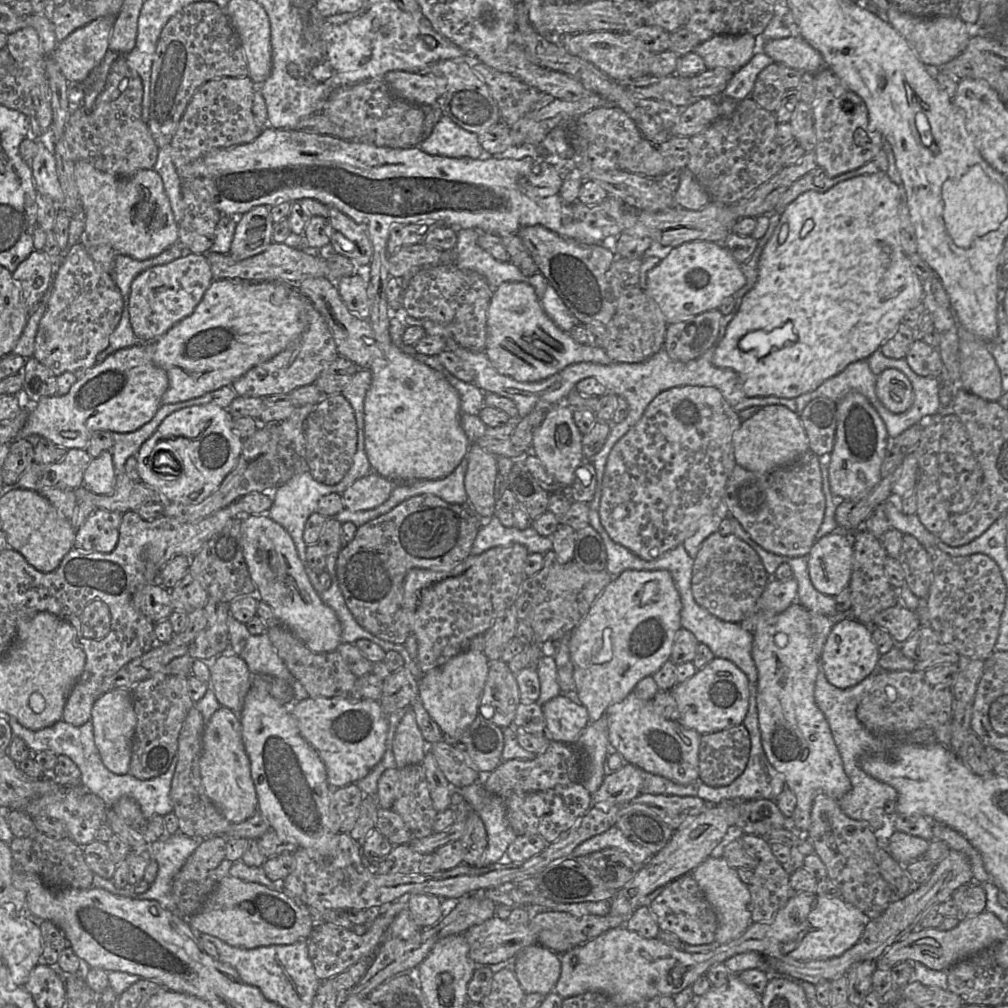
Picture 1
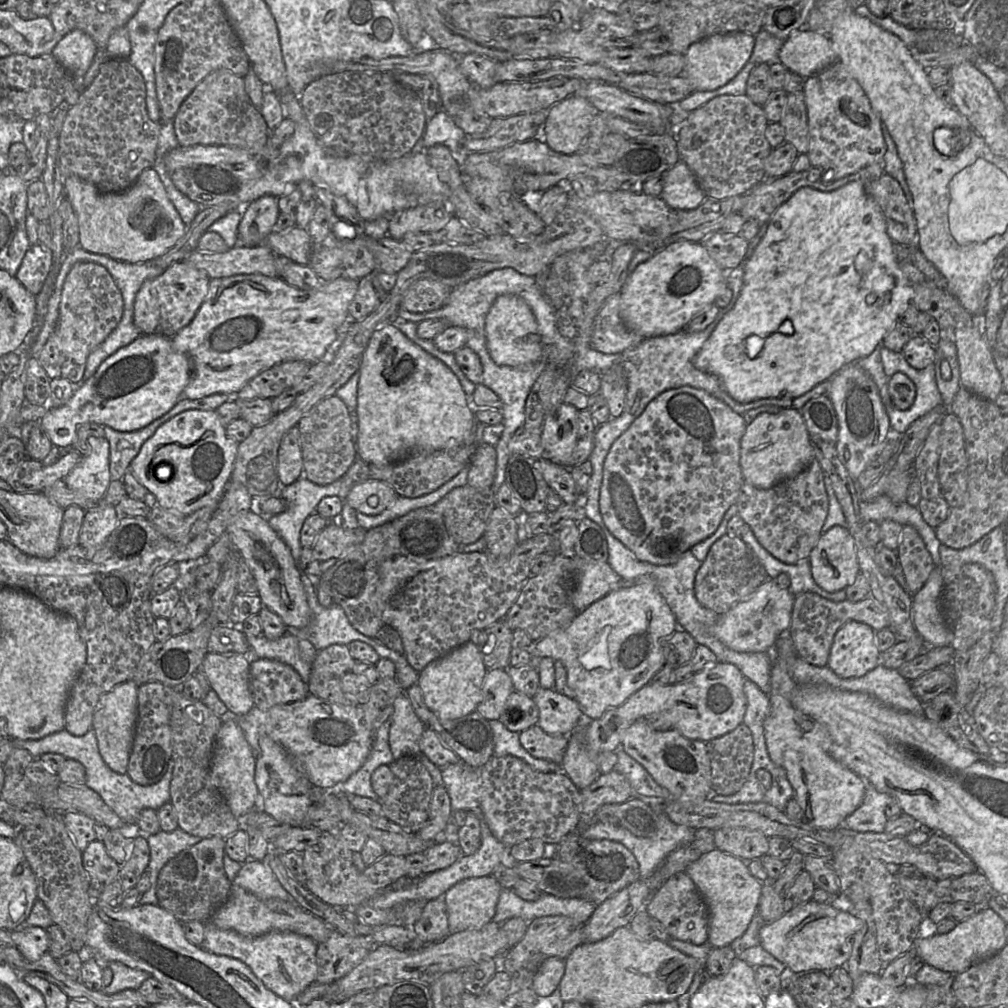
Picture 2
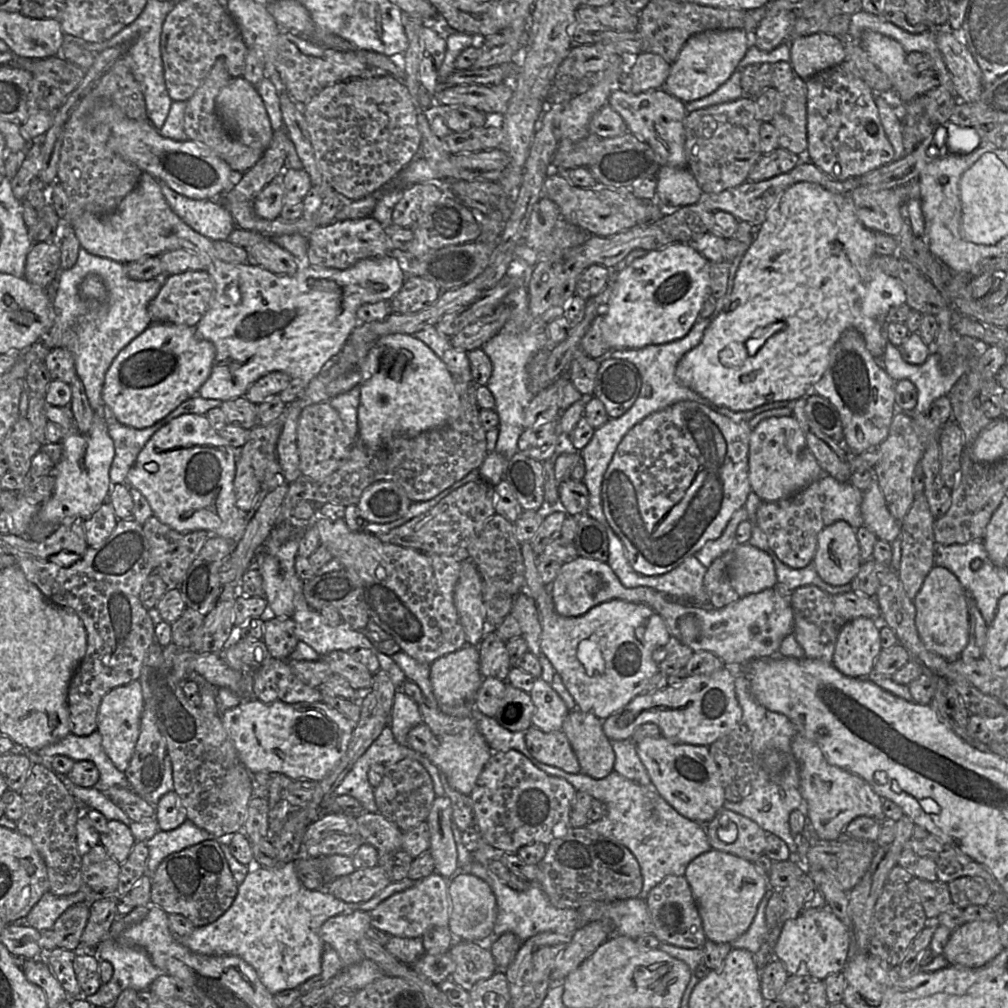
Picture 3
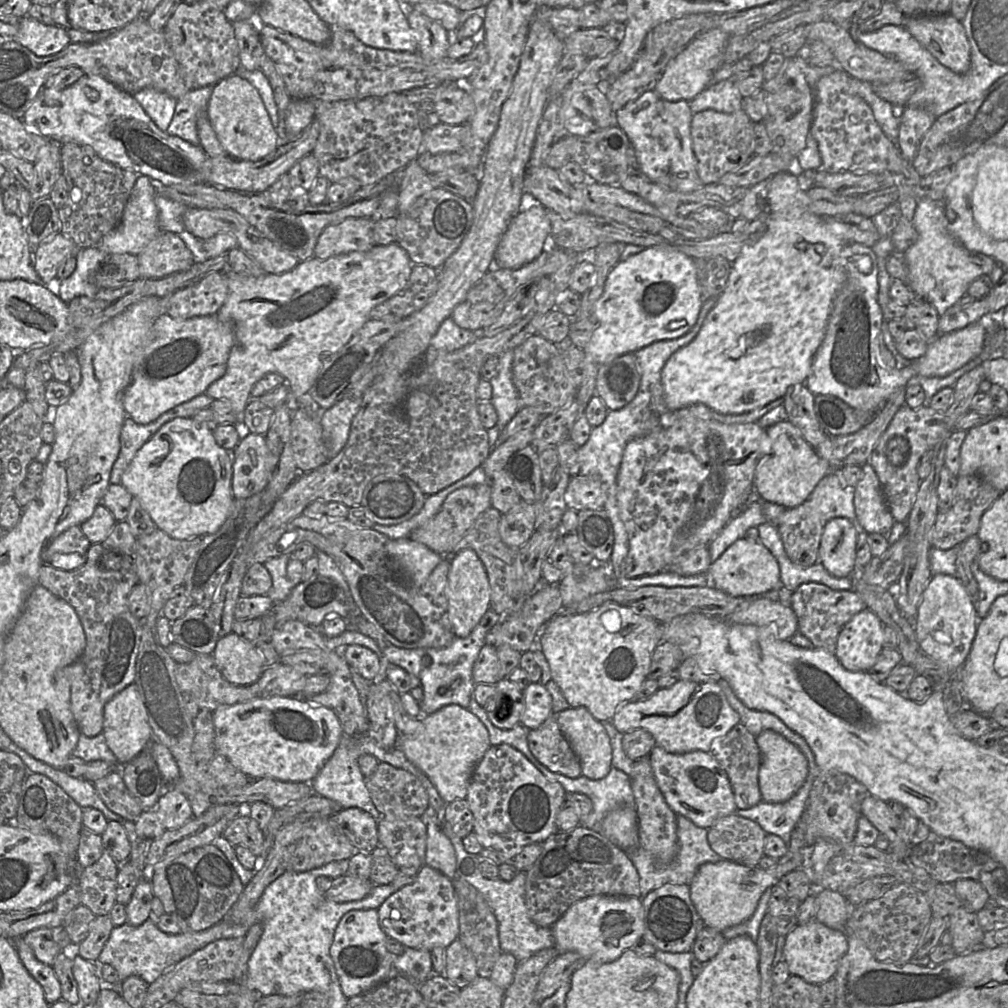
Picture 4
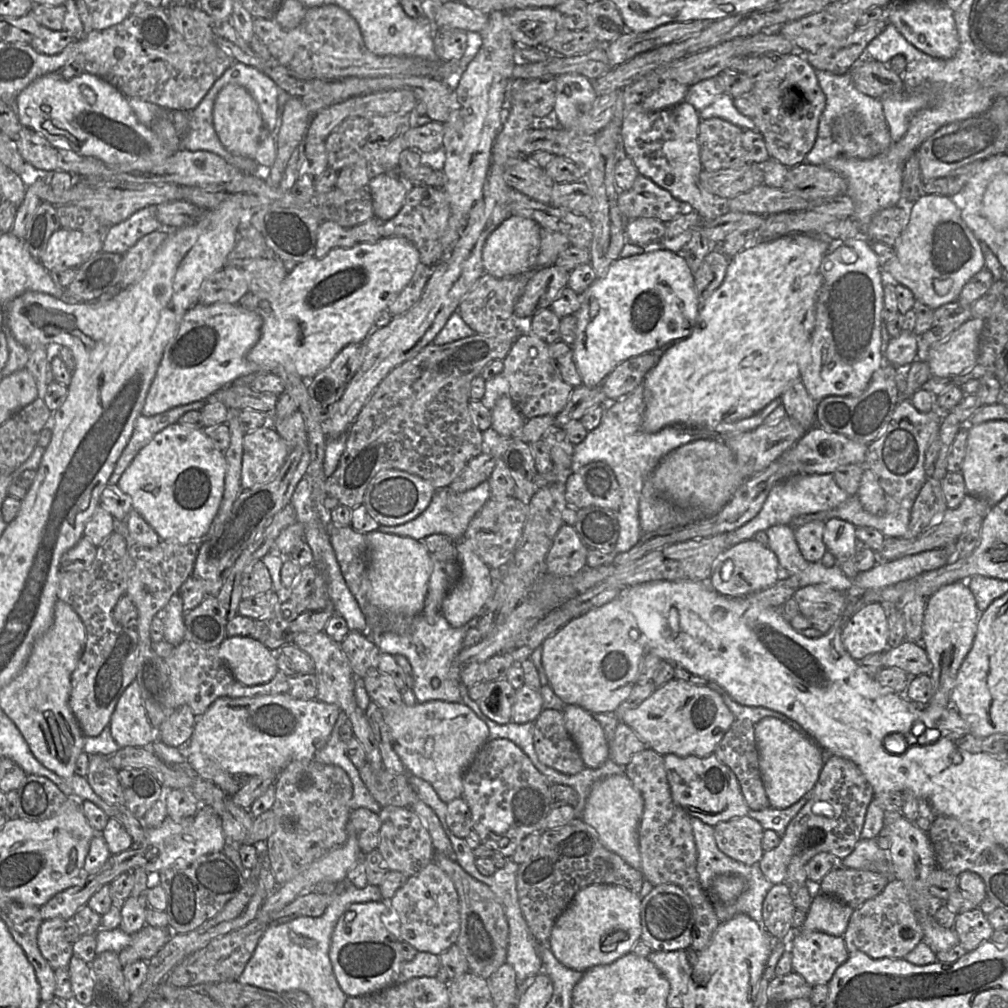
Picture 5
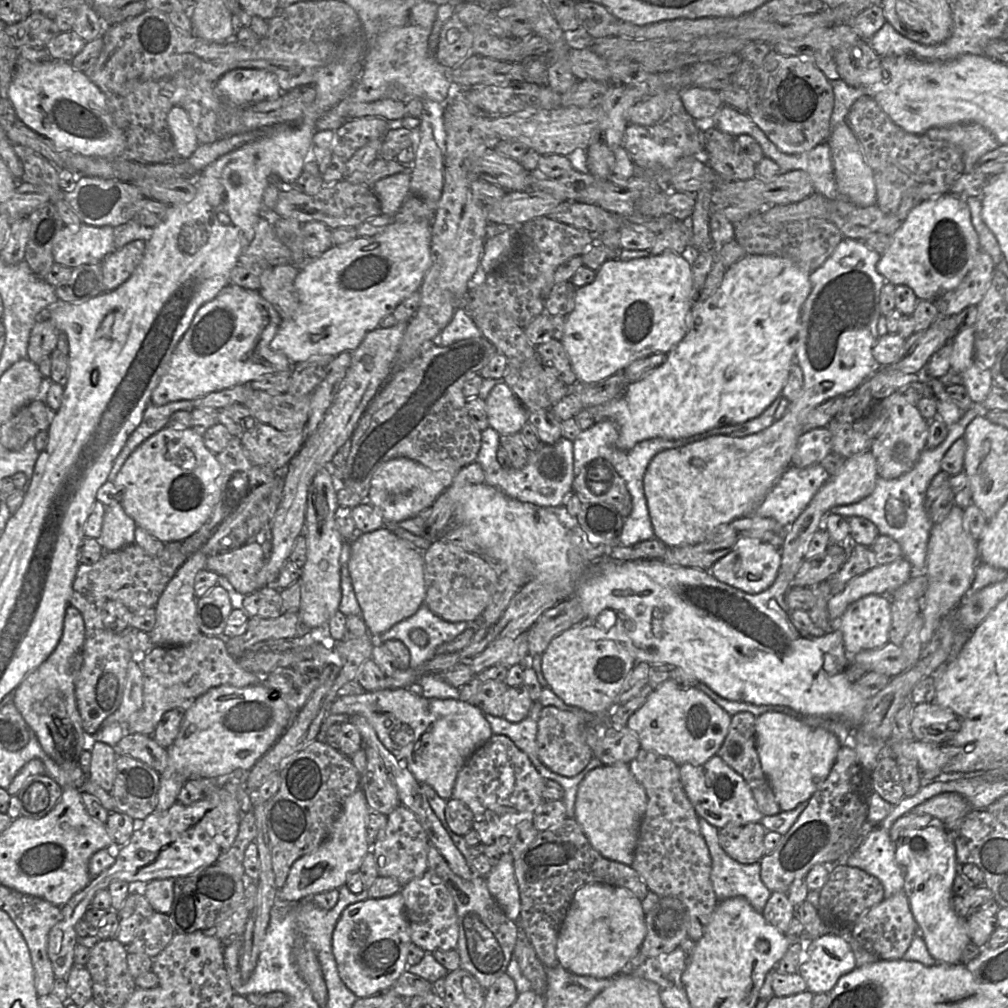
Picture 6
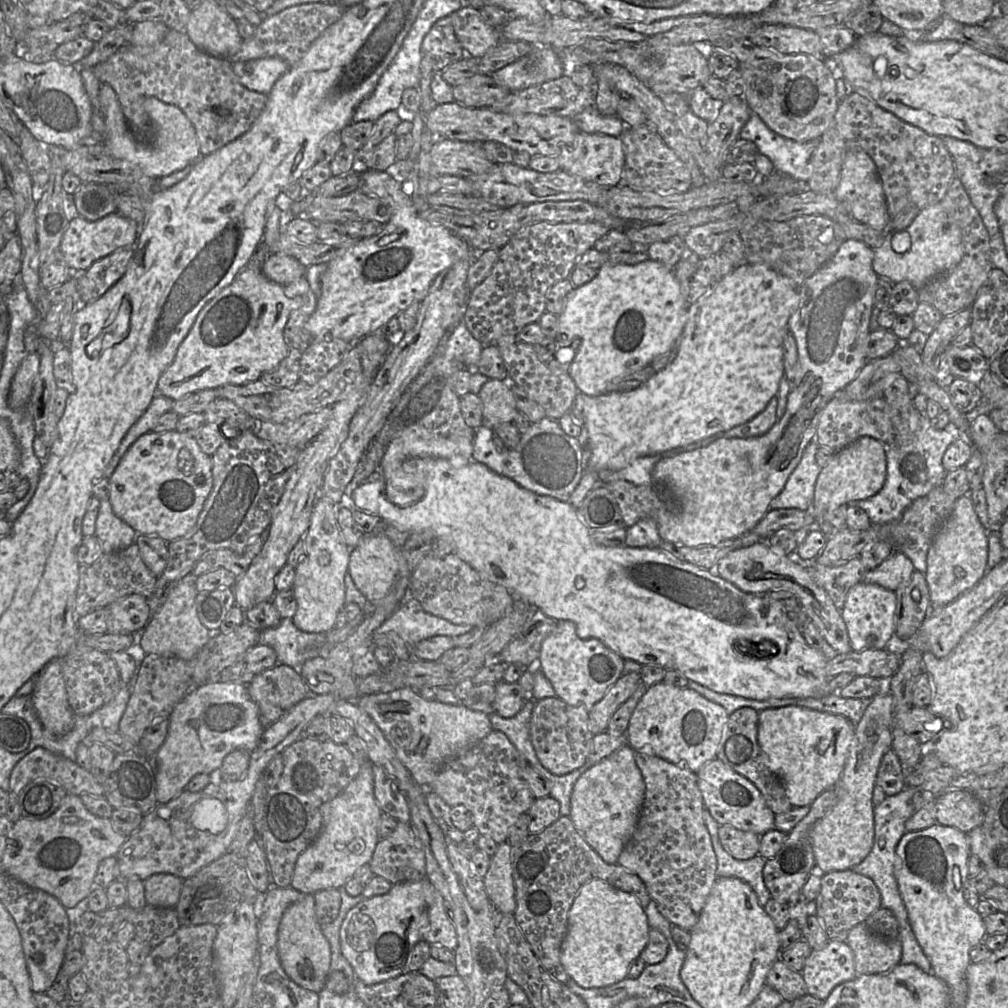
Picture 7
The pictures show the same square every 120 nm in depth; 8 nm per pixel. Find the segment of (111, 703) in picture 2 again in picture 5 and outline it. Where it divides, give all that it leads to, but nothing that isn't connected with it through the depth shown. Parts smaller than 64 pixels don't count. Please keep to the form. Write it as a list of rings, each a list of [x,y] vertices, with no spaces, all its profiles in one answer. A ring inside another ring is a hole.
[[[136,680],[128,685],[119,698],[108,727],[120,748],[150,746],[159,739],[147,718]]]

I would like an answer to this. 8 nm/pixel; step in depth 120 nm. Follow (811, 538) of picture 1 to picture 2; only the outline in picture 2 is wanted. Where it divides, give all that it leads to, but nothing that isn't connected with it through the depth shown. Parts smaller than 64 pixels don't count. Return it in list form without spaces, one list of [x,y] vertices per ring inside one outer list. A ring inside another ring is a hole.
[[[814,459],[797,476],[768,489],[759,489],[744,481],[735,505],[738,515],[751,528],[759,544],[776,559],[794,564],[808,558],[822,534],[821,528],[828,513],[821,467]]]

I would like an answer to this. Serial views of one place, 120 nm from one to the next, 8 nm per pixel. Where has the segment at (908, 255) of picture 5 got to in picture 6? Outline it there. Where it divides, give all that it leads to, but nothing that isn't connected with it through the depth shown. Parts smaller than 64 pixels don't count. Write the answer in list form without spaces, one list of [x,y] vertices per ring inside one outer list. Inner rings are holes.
[[[951,193],[922,200],[890,236],[887,250],[880,256],[877,271],[894,286],[907,285],[918,300],[935,300],[955,289],[972,269],[980,251],[970,210],[963,198]]]

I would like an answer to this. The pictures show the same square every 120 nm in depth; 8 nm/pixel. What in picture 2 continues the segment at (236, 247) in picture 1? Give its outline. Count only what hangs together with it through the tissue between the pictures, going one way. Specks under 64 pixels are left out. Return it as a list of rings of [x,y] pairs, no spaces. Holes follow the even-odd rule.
[[[271,195],[262,196],[259,199],[244,206],[241,210],[236,211],[241,211],[242,213],[242,218],[238,227],[238,241],[239,245],[242,245],[244,247],[256,247],[261,245],[267,236],[273,231],[274,225],[280,214],[278,208],[278,198]]]

